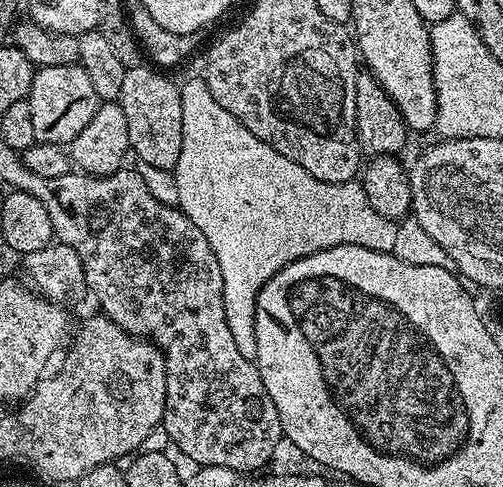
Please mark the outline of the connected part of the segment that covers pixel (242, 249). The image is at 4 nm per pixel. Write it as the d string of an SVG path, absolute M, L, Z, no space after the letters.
M201 76L188 78L186 82L181 82L180 88L180 103L184 107L184 143L180 147L178 165L172 171L179 187L177 208L192 219L200 231L204 231L204 239L208 239L216 255L216 263L220 263L220 275L224 275L224 315L228 319L228 328L232 330L232 339L240 355L254 361L256 299L272 275L302 257L341 245L392 253L398 226L391 218L380 215L372 203L368 203L361 180L324 183L308 175L300 163L284 159L280 151L272 151L268 143L256 139L256 135L252 135L240 119L228 115L228 111L212 99L212 91L208 91Z

